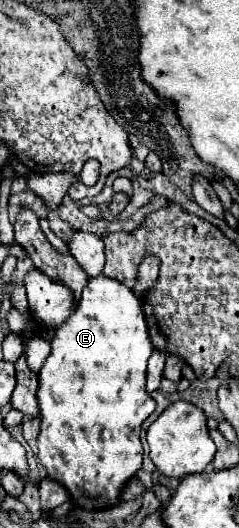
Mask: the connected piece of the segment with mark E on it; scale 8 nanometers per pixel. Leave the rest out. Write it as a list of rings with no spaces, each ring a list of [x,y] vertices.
[[[99,275],[99,277],[93,277],[89,279],[89,283],[85,285],[83,293],[81,293],[81,299],[73,311],[73,315],[61,325],[57,327],[57,333],[51,341],[51,355],[47,357],[45,365],[41,367],[39,371],[39,391],[37,391],[37,399],[39,399],[39,413],[41,413],[41,431],[39,431],[39,461],[41,465],[47,469],[47,475],[49,479],[57,481],[59,485],[63,485],[71,499],[76,506],[86,511],[100,511],[103,507],[103,501],[105,506],[114,506],[120,499],[122,488],[125,489],[125,483],[141,469],[141,459],[143,459],[143,445],[141,445],[141,439],[139,439],[139,433],[141,433],[141,425],[143,421],[155,411],[155,401],[151,399],[151,395],[145,391],[145,373],[147,373],[147,361],[153,353],[153,345],[151,345],[151,339],[149,339],[149,333],[147,333],[147,323],[145,323],[145,317],[143,317],[143,307],[139,305],[139,297],[129,289],[125,287],[123,283],[115,281],[115,279],[109,279],[105,275]]]

